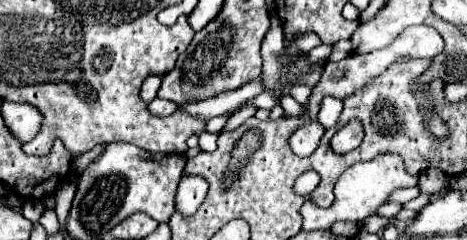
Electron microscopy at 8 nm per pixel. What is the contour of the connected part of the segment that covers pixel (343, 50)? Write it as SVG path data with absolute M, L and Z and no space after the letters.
M339 40L335 46L333 46L333 52L329 56L329 60L341 60L345 56L349 56L353 52L353 46L351 46L351 40Z

